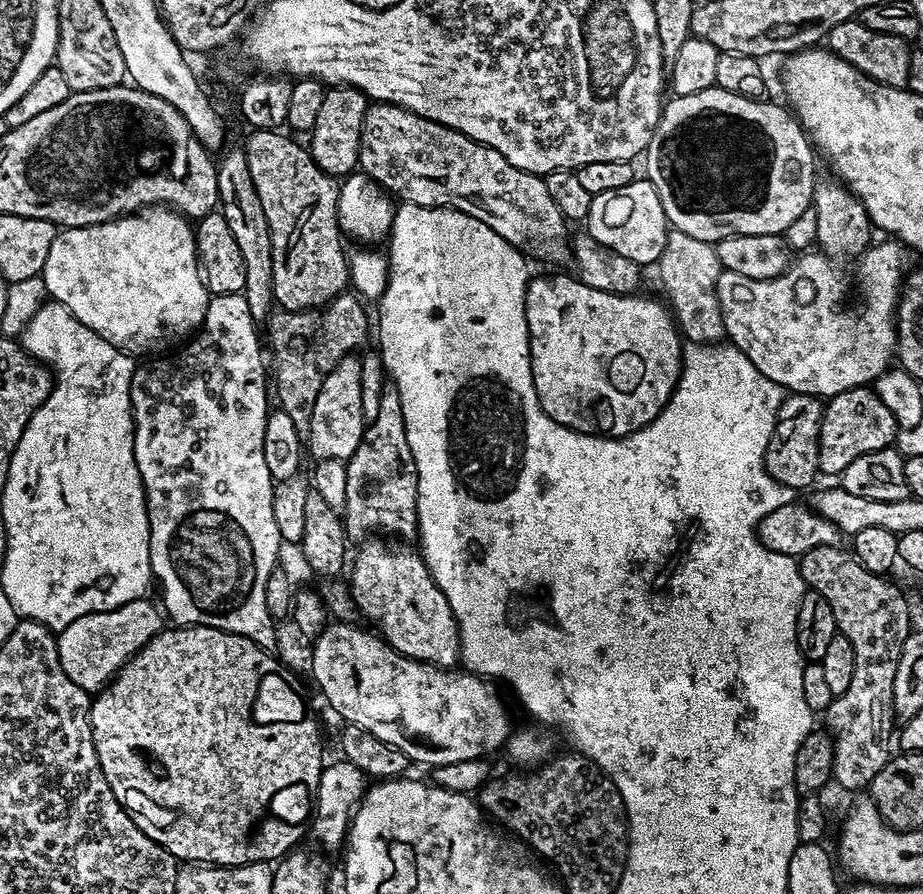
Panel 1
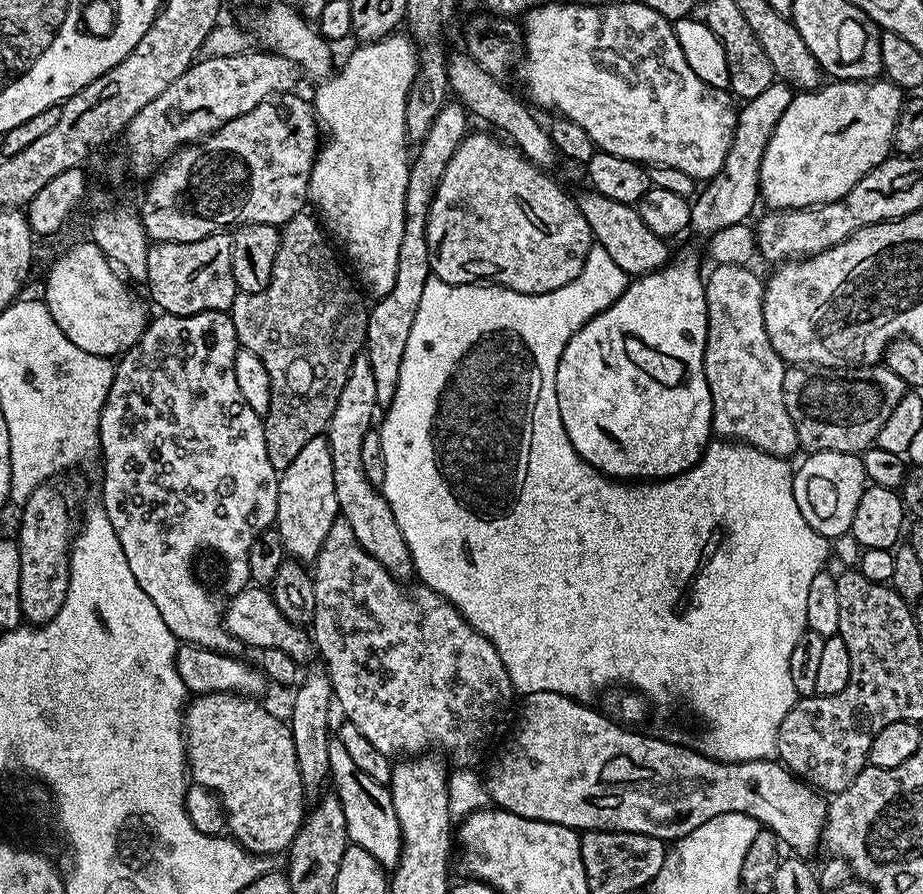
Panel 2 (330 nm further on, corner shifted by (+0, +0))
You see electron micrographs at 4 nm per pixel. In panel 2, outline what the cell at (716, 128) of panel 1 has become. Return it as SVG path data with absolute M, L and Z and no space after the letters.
M883 78L870 81L837 80L825 83L815 90L797 91L793 95L790 106L786 106L786 114L782 114L782 118L778 118L778 126L774 126L774 134L762 154L762 162L760 163L760 200L763 203L768 203L767 207L769 209L783 210L786 208L816 208L819 204L829 204L835 200L842 199L846 193L854 190L854 186L858 186L858 182L862 182L862 178L866 178L866 174L870 174L870 170L874 170L884 160L888 159L890 149L894 144L898 114L900 113L900 109L904 107L905 99L905 93L901 88L894 86L891 82Z

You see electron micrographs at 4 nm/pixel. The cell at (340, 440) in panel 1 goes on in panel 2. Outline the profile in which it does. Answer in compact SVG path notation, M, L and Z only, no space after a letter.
M327 435L315 436L302 446L300 453L286 466L286 470L279 473L280 481L278 482L278 510L276 511L275 529L284 539L285 553L291 559L301 562L315 561L316 555L322 550L322 542L326 542L326 534L330 526L340 516L340 507L338 506L338 494L334 490L334 458L332 450L328 445Z

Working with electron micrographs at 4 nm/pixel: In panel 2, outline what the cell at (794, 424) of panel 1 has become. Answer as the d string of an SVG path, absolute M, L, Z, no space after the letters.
M883 363L871 366L849 366L846 368L822 368L819 366L788 366L784 370L782 394L786 410L790 410L790 422L798 434L800 448L805 453L813 452L855 452L863 454L873 447L878 438L878 430L890 418L894 406L902 402L906 386L894 370L884 367Z

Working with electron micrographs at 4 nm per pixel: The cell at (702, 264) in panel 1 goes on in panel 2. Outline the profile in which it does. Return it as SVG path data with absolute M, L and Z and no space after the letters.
M716 264L713 269L709 276L707 273L704 286L708 311L704 369L712 395L713 433L726 440L749 444L766 454L792 458L800 443L782 394L786 361L770 346L770 334L766 334L766 318L762 314L765 281L759 280L751 267L742 264Z

